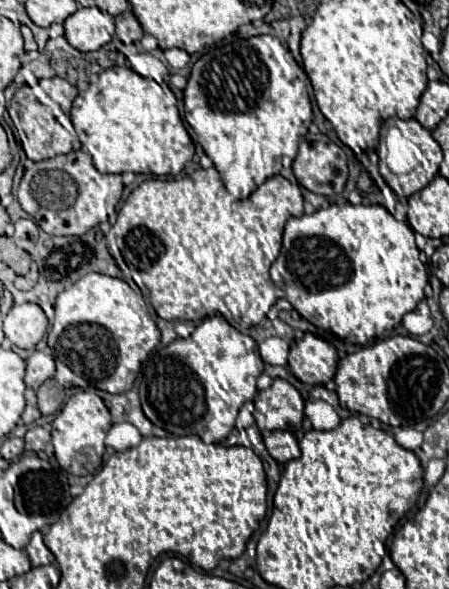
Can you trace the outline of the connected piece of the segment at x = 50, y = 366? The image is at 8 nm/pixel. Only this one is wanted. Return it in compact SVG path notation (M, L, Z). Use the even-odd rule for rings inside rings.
M34 351L28 359L26 359L26 375L24 375L24 383L32 389L38 389L46 379L54 377L54 359L52 355L44 353L44 351Z

